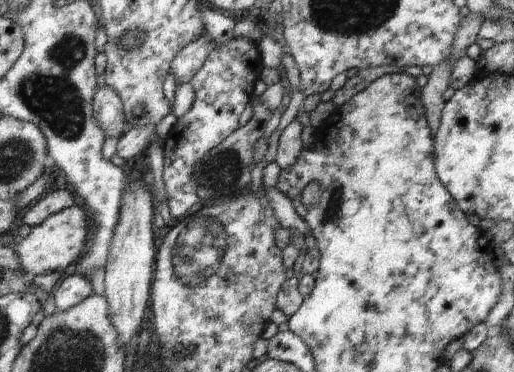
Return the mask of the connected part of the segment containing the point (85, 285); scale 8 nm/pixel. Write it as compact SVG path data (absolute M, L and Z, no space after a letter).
M79 274L69 276L55 290L55 310L57 312L69 312L71 308L81 304L83 300L91 298L93 294L95 292L93 292L93 286L91 286L87 276L79 276Z

